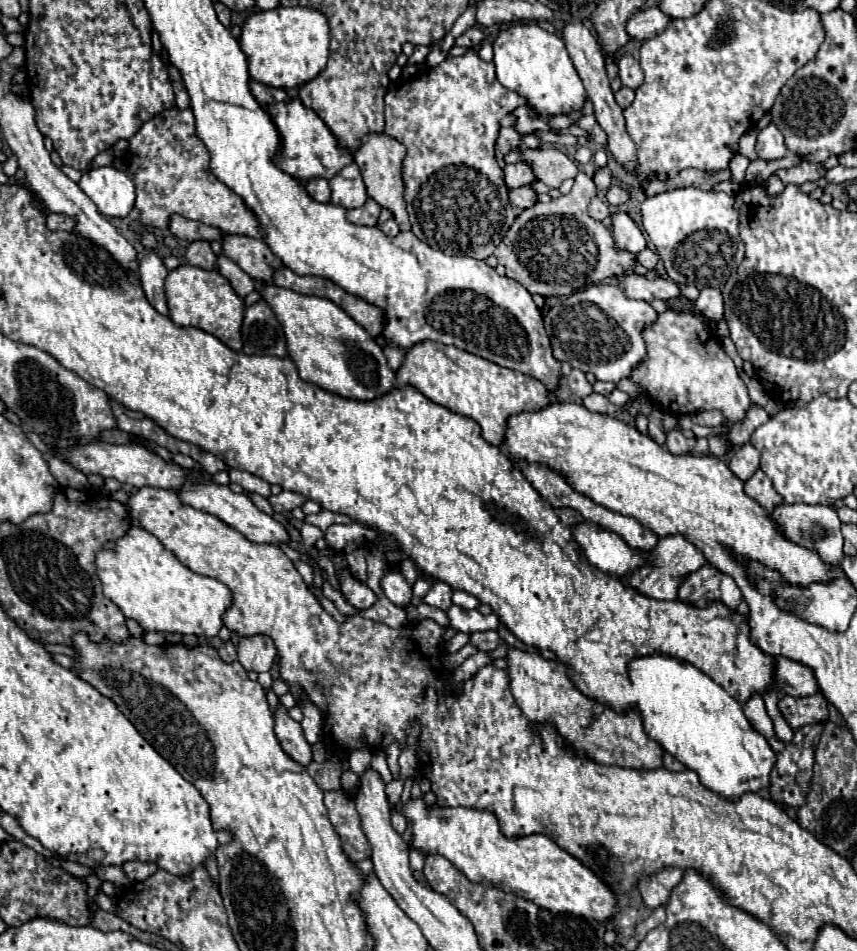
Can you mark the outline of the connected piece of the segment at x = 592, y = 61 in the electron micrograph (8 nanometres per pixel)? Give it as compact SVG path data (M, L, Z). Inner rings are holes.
M567 23L561 29L561 39L565 41L565 47L569 51L569 57L571 57L573 65L575 65L575 69L577 69L577 73L579 73L585 89L587 89L587 95L589 95L589 99L593 103L593 109L595 109L597 123L603 127L603 131L609 137L607 149L631 173L635 169L635 143L627 135L625 119L623 119L623 109L615 103L613 91L609 87L609 79L607 79L607 73L605 73L605 57L603 57L603 51L601 51L599 43L595 41L595 37L591 35L591 31L583 23Z

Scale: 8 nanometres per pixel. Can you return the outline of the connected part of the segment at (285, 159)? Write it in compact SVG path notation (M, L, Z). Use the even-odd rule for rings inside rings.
M293 99L289 103L273 103L271 107L267 107L267 111L271 113L281 133L281 155L277 157L277 165L285 173L301 181L317 179L317 177L333 179L343 167L347 167L353 161L351 151L339 147L339 141L335 139L331 129L321 121L321 117L315 111L303 107L299 99Z

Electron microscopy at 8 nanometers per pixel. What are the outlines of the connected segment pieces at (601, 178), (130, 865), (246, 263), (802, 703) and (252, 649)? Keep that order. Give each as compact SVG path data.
M607 167L601 169L601 171L597 171L593 179L595 179L595 187L597 187L599 191L607 191L607 189L611 187L611 173L609 173Z
M127 861L127 863L123 863L121 869L125 871L125 875L131 881L143 881L143 879L147 879L149 875L153 875L157 871L157 865L141 863L141 861Z
M223 235L223 251L255 281L271 283L273 273L283 269L283 263L261 239L245 235Z
M821 693L811 695L811 697L789 697L783 695L779 699L779 709L785 717L785 721L793 727L799 729L809 723L817 721L827 721L827 701Z
M253 635L253 637L241 637L237 645L237 655L239 663L247 671L269 671L275 657L277 657L277 647L271 637L267 635Z

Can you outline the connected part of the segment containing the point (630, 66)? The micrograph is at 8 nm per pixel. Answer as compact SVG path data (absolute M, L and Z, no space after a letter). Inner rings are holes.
M625 55L619 59L617 65L619 65L619 77L621 77L623 87L637 89L643 85L643 71L641 71L637 59L633 59L631 55Z

